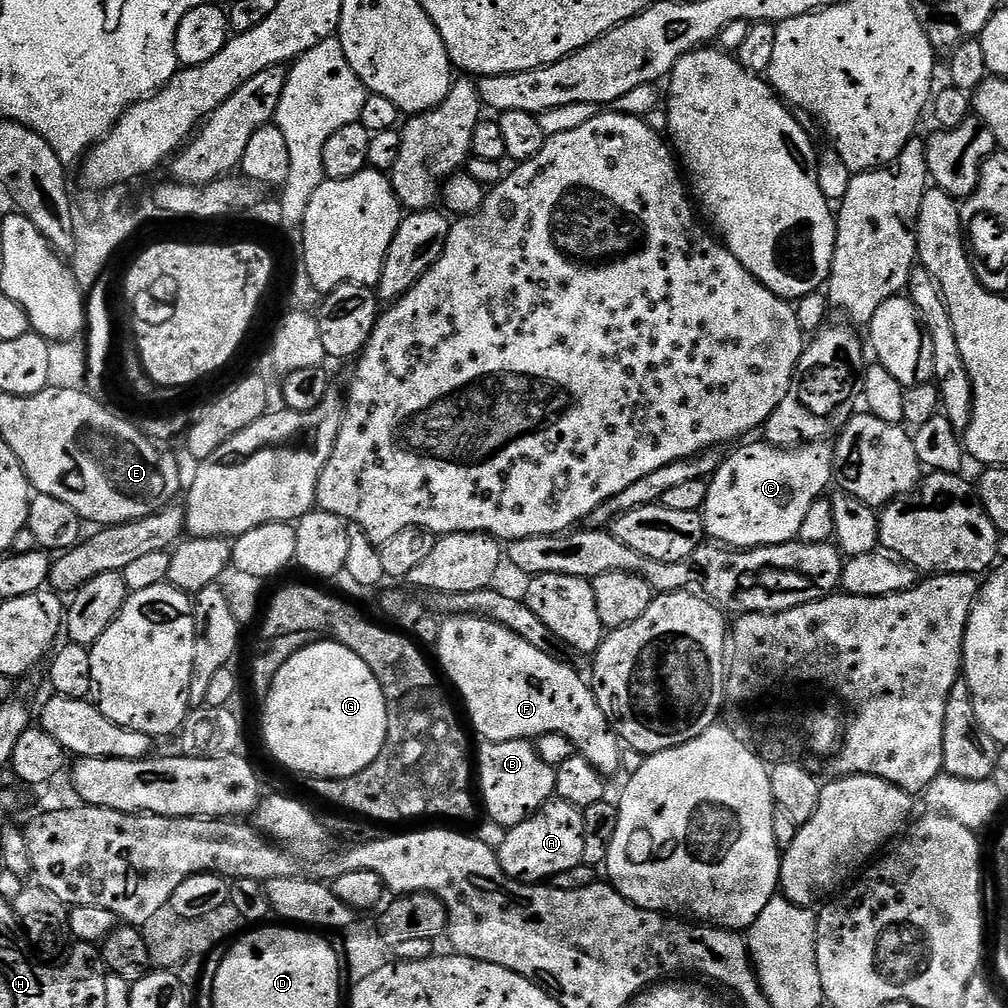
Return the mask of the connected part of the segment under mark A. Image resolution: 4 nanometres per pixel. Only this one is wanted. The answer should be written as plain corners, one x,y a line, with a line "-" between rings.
553,798
543,804
538,811
528,816
522,823
508,829
506,842
498,850
500,865
511,880
525,882
548,882
552,877
562,874
566,870
574,870
574,866
584,863
584,813
570,802

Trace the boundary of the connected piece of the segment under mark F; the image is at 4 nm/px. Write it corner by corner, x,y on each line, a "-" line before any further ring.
448,616
440,624
440,636
435,642
434,651
440,659
442,672
444,667
443,675
448,675
453,686
460,691
477,734
484,736
480,738
487,742
506,742
532,740
542,734
562,734
570,738
577,753
586,757
605,778
612,778
619,770
625,752
622,741
608,724
606,714
602,714
591,683
585,677
583,680
580,677
583,675
571,663
550,658
542,654
542,650
534,650
530,642
518,638
518,634
506,626
481,616

